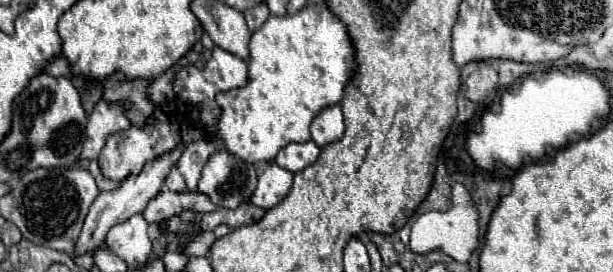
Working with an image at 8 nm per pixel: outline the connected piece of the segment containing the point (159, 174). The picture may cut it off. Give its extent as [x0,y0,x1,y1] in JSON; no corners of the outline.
[76,143,186,253]

